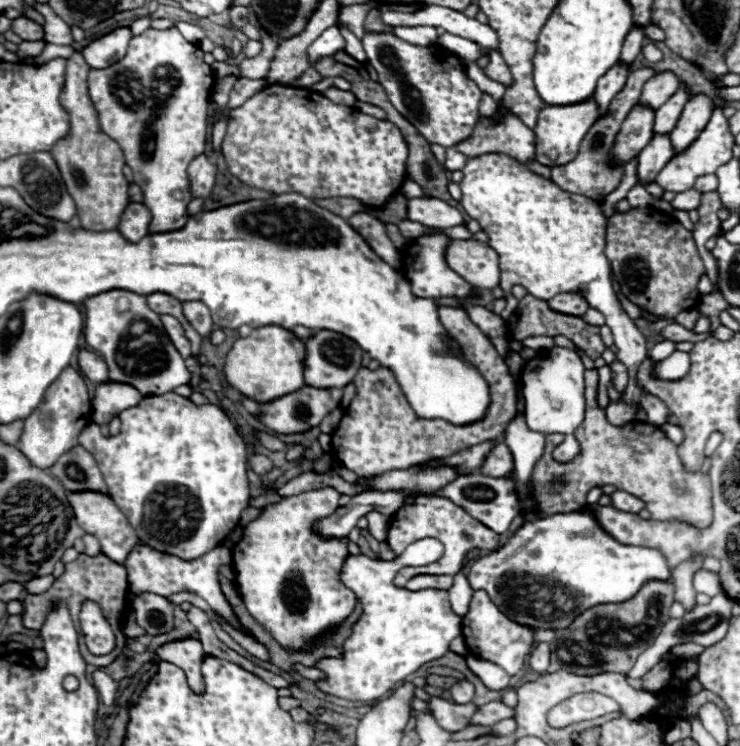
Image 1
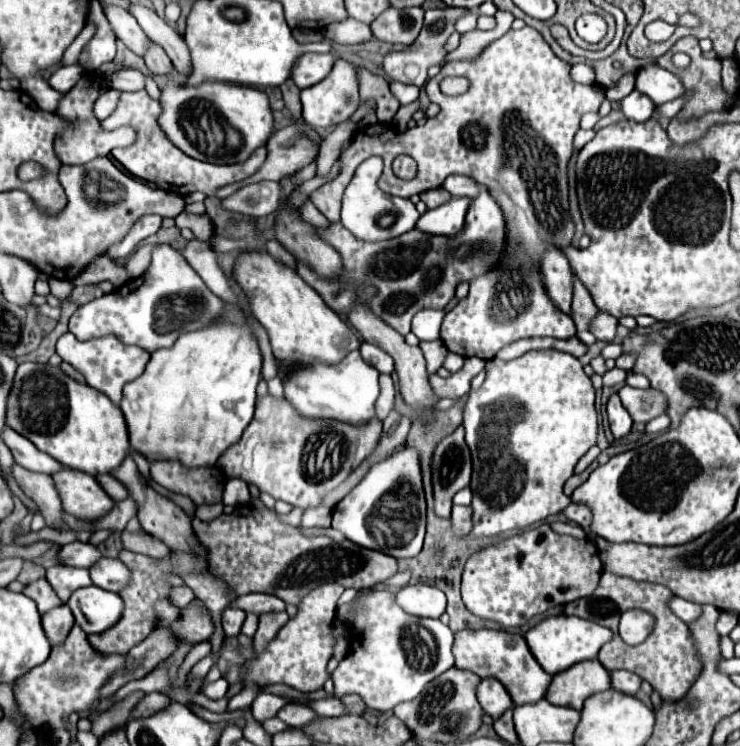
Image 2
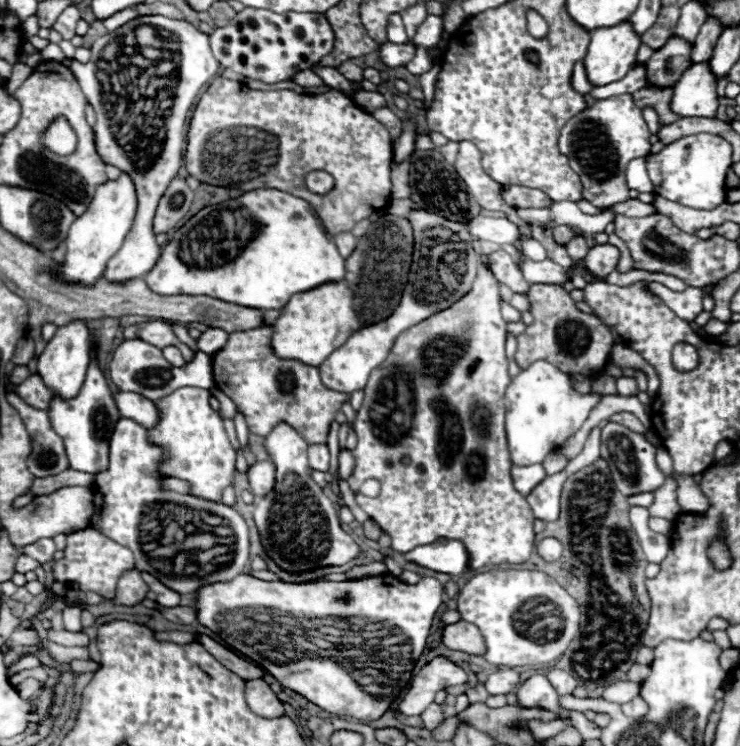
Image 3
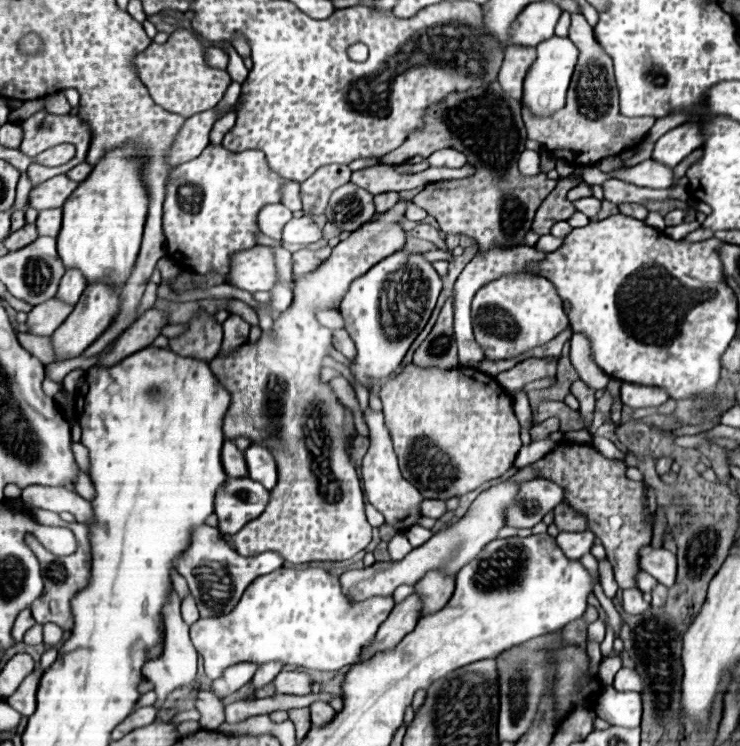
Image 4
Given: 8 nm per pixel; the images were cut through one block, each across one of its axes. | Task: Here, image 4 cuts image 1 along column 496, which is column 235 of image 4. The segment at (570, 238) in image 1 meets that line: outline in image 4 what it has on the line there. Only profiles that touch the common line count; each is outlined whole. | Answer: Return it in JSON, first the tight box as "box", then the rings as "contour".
{"box":[164,144,286,282],"contour":[[[208,144],[204,152],[170,172],[166,182],[166,200],[164,200],[164,236],[166,236],[166,254],[176,260],[178,264],[192,268],[194,272],[218,272],[224,276],[224,282],[230,274],[232,254],[240,250],[250,250],[258,246],[256,234],[258,228],[258,212],[266,204],[280,204],[282,202],[282,184],[286,178],[278,176],[278,172],[268,168],[268,160],[260,150],[246,150],[246,152],[230,152],[224,146]]]}

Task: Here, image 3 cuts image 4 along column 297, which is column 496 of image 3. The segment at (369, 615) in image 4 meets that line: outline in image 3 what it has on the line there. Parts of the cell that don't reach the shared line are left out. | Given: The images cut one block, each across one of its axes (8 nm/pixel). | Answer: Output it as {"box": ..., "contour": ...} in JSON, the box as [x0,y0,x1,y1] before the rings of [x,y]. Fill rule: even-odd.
{"box":[458,570,580,668],"contour":[[[492,570],[472,576],[458,592],[458,612],[462,620],[474,624],[482,632],[488,646],[486,662],[506,668],[558,660],[580,624],[576,600],[554,578],[538,570]],[[524,606],[534,606],[532,620],[516,620],[516,614],[520,614]],[[520,624],[528,628],[526,636]]]}

